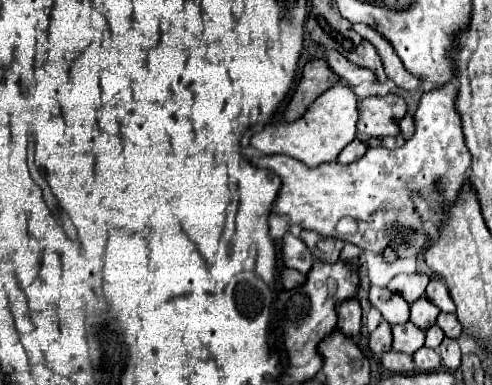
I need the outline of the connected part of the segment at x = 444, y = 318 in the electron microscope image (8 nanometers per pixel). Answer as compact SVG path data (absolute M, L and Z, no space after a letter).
M440 313L436 325L444 331L446 337L452 337L452 339L456 339L462 333L462 325L458 323L458 319L456 319L454 313Z

